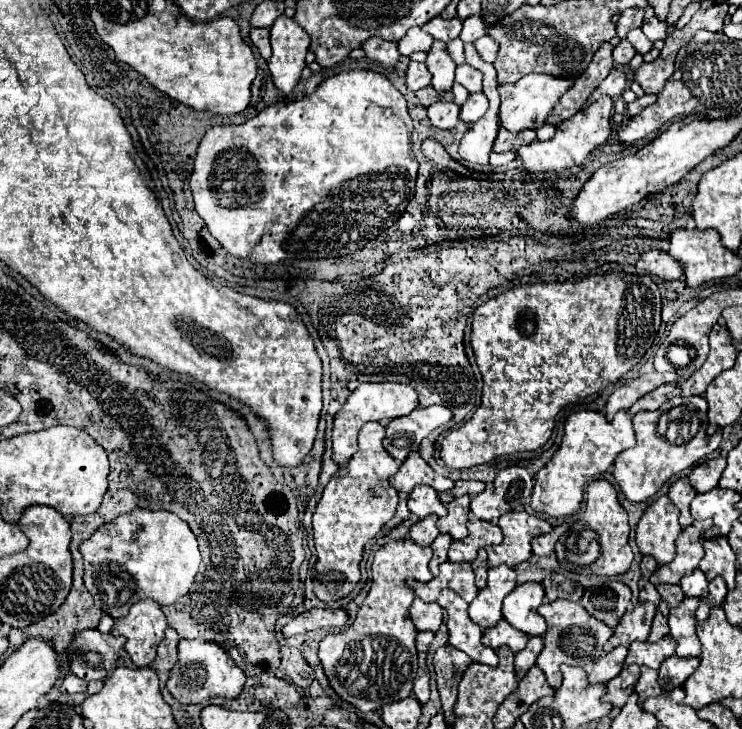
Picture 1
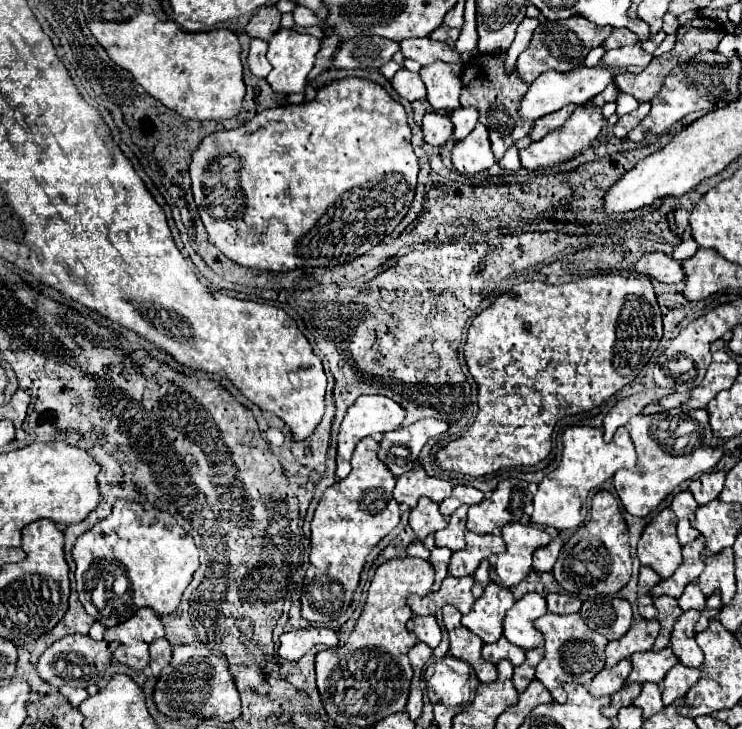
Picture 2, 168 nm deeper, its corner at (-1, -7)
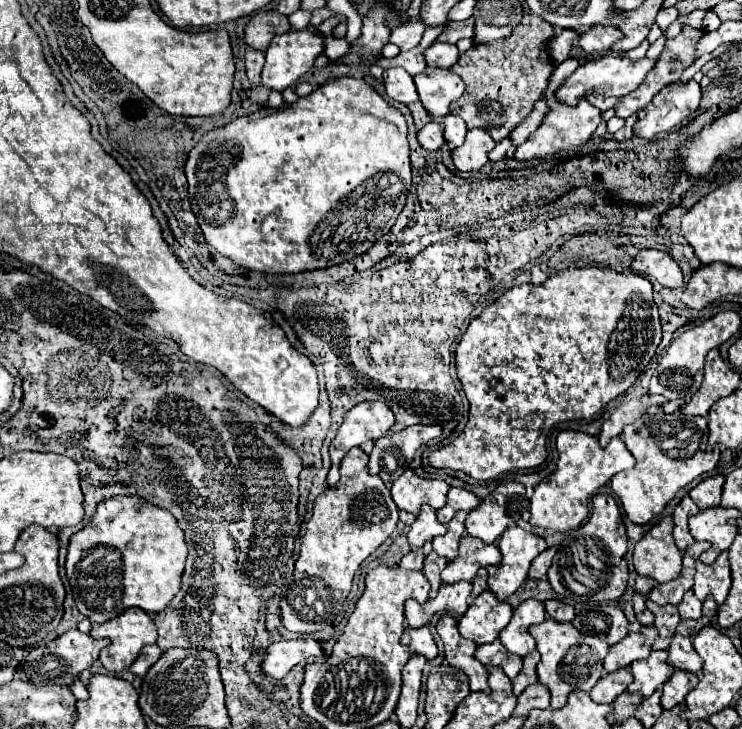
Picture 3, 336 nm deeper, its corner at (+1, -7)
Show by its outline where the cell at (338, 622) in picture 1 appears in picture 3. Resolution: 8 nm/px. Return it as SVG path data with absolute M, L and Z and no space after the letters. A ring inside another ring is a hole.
M300 637L300 639L282 639L278 643L272 643L268 647L268 655L262 663L262 671L268 677L282 679L294 665L304 663L306 657L318 657L324 659L322 643L312 637Z

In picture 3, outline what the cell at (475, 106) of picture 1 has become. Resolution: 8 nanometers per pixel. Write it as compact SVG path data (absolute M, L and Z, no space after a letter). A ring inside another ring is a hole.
M446 115L444 117L444 139L448 143L450 149L456 149L464 143L464 137L466 137L466 123L462 121L462 117L458 115Z

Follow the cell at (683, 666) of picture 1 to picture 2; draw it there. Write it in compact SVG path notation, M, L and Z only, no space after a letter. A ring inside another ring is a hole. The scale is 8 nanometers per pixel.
M676 663L666 679L662 681L662 699L664 705L672 705L676 699L684 697L688 693L688 689L700 679L700 669L692 669L692 667L684 667L680 663Z

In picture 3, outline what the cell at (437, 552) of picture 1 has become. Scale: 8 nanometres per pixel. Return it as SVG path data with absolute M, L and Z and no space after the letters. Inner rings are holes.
M430 553L428 557L426 557L426 561L424 561L424 575L428 577L428 581L430 581L430 585L432 585L432 591L430 591L430 597L434 597L436 593L438 593L438 587L442 585L442 579L440 579L440 573L442 573L442 569L446 567L446 559L444 557L440 557L438 553Z

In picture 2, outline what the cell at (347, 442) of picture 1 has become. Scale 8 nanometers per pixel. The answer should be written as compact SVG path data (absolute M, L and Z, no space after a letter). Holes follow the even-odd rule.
M362 395L362 397L358 397L356 403L348 407L348 413L340 425L336 477L344 479L350 473L350 457L352 457L352 451L360 439L370 437L374 433L386 433L386 431L398 429L404 421L404 415L406 415L406 411L398 403L394 403L390 397L384 397L384 395Z

